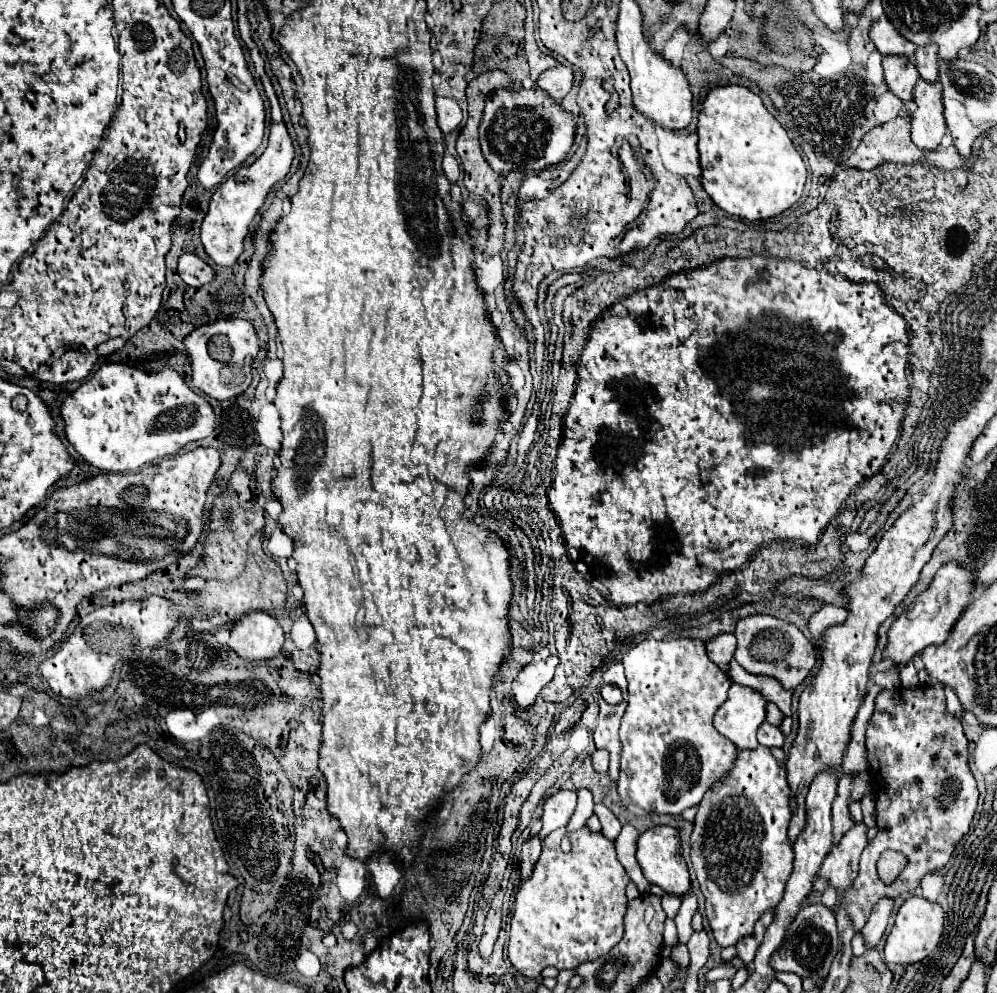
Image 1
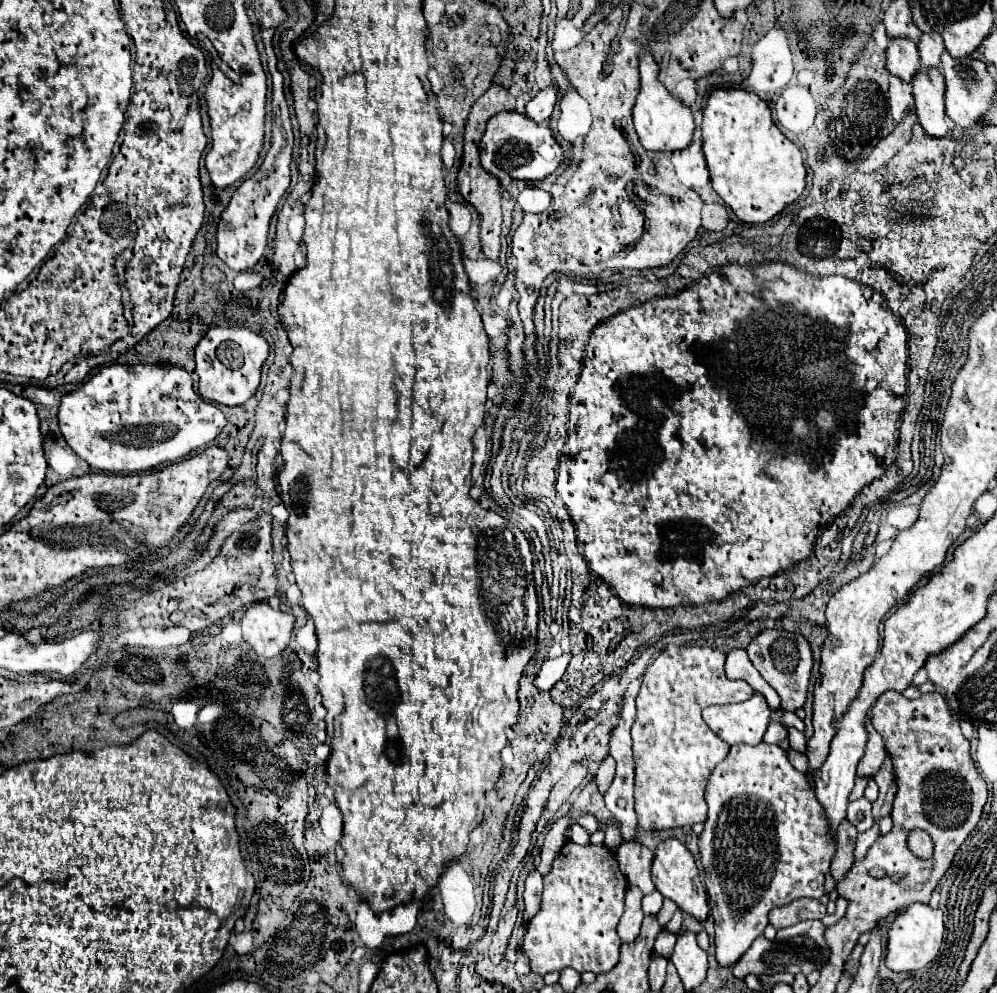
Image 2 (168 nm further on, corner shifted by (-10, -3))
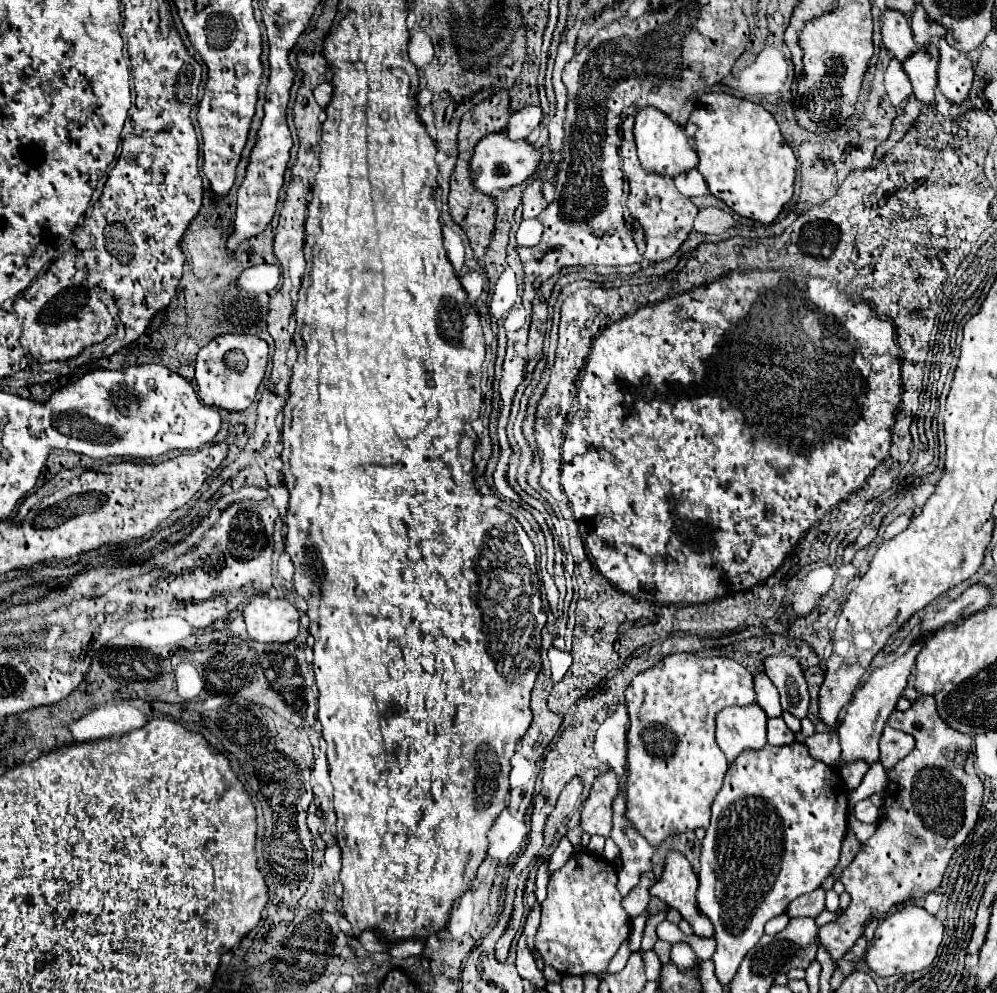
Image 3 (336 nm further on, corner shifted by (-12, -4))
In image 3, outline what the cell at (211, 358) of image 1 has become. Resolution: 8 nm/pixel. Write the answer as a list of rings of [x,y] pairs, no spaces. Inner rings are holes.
[[[219,335],[209,341],[199,351],[195,365],[195,379],[203,403],[227,411],[247,409],[253,403],[257,387],[265,375],[267,353],[267,343],[255,335]]]

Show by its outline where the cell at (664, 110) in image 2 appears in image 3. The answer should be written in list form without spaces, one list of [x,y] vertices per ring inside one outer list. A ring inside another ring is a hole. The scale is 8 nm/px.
[[[645,107],[635,115],[635,141],[637,141],[637,155],[643,167],[651,173],[661,173],[667,177],[675,177],[683,171],[697,167],[697,151],[683,133],[683,127],[669,119],[659,109]]]

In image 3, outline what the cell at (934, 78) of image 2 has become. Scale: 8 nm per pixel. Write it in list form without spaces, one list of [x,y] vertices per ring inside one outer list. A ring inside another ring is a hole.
[[[929,45],[929,49],[917,49],[913,57],[909,57],[909,61],[903,61],[903,69],[913,83],[915,97],[927,107],[937,107],[935,101],[937,65],[939,65],[937,45]]]

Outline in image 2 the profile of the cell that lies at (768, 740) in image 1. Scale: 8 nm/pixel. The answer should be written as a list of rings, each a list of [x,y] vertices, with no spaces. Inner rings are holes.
[[[769,722],[769,728],[765,732],[765,738],[763,738],[767,744],[777,744],[781,746],[783,750],[789,750],[789,738],[787,738],[787,728],[783,724],[777,724],[777,722]]]

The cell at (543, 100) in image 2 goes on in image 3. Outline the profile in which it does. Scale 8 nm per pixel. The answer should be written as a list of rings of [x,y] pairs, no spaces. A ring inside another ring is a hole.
[[[529,105],[519,109],[517,113],[511,115],[509,125],[507,125],[507,135],[511,139],[525,139],[533,129],[539,127],[543,119],[543,109],[541,105]]]

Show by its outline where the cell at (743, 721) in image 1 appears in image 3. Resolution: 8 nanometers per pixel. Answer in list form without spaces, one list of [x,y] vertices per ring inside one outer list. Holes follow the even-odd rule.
[[[753,703],[745,707],[725,707],[715,717],[717,745],[727,761],[733,761],[743,749],[761,749],[767,743],[767,715]]]

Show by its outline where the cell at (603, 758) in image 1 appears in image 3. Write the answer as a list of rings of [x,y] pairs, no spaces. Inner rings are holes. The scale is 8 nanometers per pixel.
[[[613,771],[599,775],[591,787],[589,799],[581,813],[581,827],[589,835],[609,837],[611,833],[611,801],[617,795],[619,779]]]

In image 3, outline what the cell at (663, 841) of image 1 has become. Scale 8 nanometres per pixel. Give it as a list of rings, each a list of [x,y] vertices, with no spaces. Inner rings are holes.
[[[669,851],[661,879],[651,887],[651,895],[659,897],[667,907],[677,909],[699,937],[713,937],[713,923],[697,905],[697,875],[691,863],[679,851]]]

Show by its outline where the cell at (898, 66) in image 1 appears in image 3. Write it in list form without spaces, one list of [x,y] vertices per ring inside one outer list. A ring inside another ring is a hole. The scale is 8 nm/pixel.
[[[887,9],[885,21],[881,23],[881,35],[887,51],[902,63],[915,51],[911,25],[903,13]]]

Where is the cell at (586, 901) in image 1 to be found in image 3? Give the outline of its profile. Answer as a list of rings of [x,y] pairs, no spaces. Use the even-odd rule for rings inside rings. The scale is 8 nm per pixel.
[[[573,853],[571,859],[551,875],[547,899],[541,903],[541,925],[535,947],[543,963],[569,975],[601,975],[619,945],[629,939],[629,915],[617,891],[617,867],[593,853]]]

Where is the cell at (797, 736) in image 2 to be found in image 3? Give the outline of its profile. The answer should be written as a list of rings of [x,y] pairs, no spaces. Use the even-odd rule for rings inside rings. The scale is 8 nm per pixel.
[[[815,733],[805,739],[805,745],[809,747],[813,759],[819,759],[827,765],[837,765],[837,755],[839,755],[837,733]]]

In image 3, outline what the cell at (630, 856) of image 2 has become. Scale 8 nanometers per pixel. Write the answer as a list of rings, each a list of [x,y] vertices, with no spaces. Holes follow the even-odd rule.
[[[649,871],[649,873],[643,873],[641,875],[641,881],[635,889],[631,889],[631,893],[623,899],[623,907],[625,911],[631,915],[631,917],[637,917],[641,915],[645,909],[647,909],[647,903],[651,899],[649,895],[649,887],[655,883],[655,873]]]

